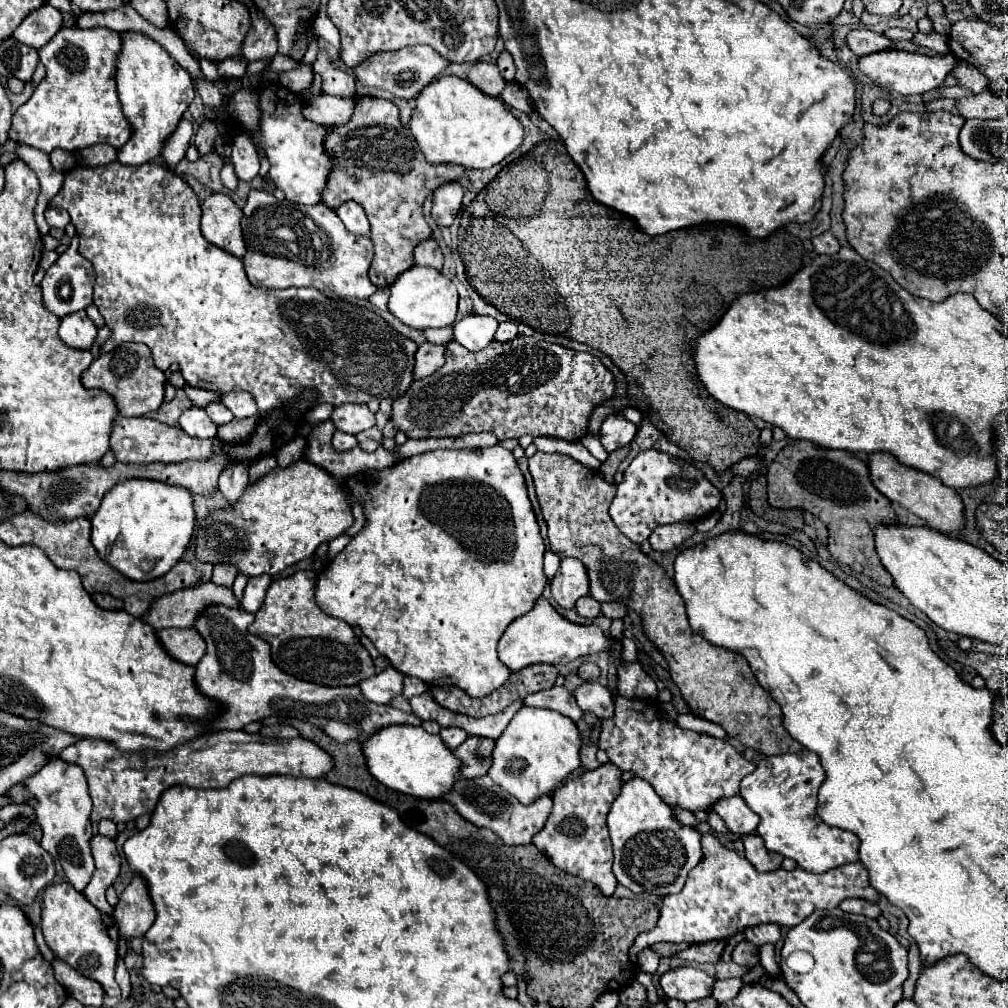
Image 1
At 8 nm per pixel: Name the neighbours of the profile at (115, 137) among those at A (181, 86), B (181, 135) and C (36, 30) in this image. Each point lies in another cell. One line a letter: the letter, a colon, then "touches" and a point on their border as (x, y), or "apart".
A: touches (118, 96)
B: apart
C: touches (50, 38)

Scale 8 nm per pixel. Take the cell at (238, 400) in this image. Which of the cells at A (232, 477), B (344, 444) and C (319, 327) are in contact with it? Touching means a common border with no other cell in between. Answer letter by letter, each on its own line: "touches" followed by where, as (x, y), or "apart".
A: apart
B: apart
C: touches (246, 391)

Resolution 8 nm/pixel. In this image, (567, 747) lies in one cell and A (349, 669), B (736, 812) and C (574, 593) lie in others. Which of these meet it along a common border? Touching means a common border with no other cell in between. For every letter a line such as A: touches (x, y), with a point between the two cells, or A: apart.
A: apart
B: apart
C: apart

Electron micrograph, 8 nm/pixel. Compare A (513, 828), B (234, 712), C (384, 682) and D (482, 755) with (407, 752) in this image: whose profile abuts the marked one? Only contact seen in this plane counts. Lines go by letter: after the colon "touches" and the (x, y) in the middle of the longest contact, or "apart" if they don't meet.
A: touches (454, 786)
B: touches (390, 725)
C: apart
D: touches (459, 762)

